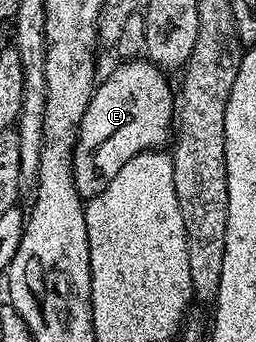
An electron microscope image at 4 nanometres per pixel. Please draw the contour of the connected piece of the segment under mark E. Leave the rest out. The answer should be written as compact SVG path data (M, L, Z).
M133 57L127 61L117 62L117 67L108 76L97 82L96 89L92 93L92 100L86 109L86 113L80 122L76 148L72 158L74 169L74 185L78 189L81 199L87 201L93 199L110 181L114 181L118 169L143 151L160 149L164 142L171 140L174 135L174 87L168 84L168 79L163 70L155 63L144 57Z

